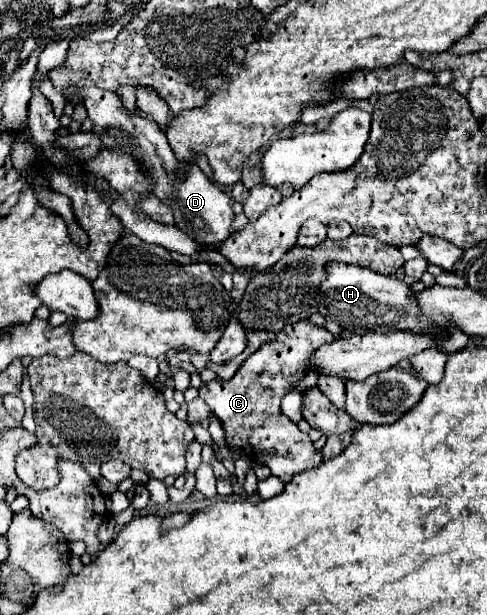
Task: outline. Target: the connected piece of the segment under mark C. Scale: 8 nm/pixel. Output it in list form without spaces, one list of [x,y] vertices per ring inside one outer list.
[[[310,320],[288,324],[288,328],[278,332],[274,342],[262,344],[238,368],[232,380],[212,380],[198,390],[200,398],[222,422],[226,444],[230,448],[242,450],[252,462],[268,466],[282,482],[290,482],[294,474],[316,468],[322,462],[322,454],[314,448],[308,434],[304,434],[280,412],[280,402],[306,376],[310,370],[308,360],[314,356],[314,352],[332,340],[334,336],[326,328],[316,326]]]

